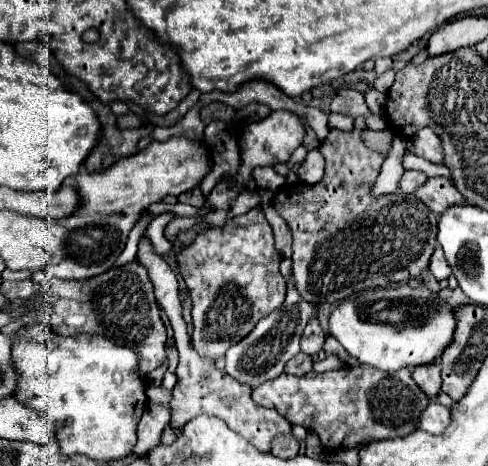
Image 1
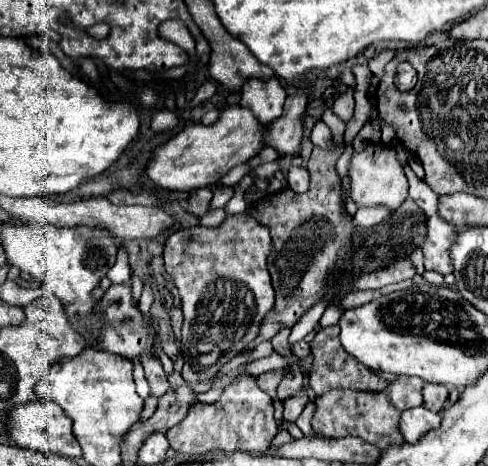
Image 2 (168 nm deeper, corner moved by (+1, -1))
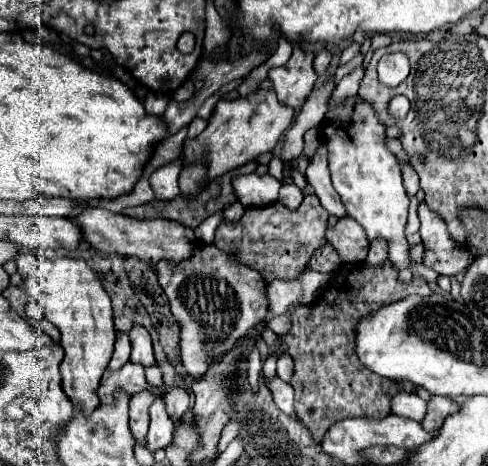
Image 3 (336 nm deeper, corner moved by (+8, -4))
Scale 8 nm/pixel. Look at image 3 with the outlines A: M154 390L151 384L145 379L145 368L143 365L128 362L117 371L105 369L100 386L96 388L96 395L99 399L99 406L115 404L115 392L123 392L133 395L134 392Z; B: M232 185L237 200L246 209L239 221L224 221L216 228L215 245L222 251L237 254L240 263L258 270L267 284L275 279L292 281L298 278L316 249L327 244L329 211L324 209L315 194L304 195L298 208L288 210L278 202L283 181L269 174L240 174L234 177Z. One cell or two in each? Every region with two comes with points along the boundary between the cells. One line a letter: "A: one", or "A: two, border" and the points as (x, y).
A: one
B: two, border (277, 202), (260, 206), (248, 206), (246, 208)

